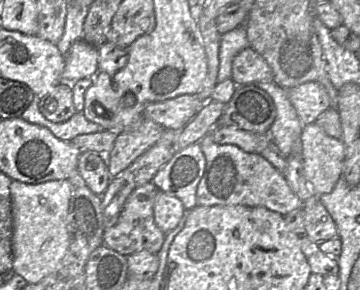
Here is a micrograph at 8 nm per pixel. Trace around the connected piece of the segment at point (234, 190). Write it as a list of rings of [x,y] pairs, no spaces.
[[[211,134],[205,136],[199,144],[206,158],[206,168],[197,188],[198,205],[265,207],[282,216],[303,208],[304,203],[292,191],[284,174],[261,154],[248,153],[236,145],[218,144]]]

